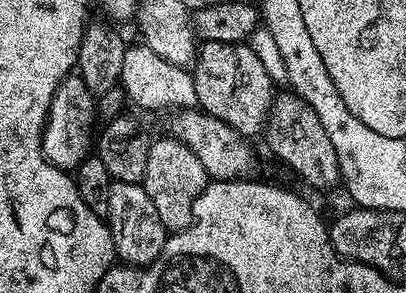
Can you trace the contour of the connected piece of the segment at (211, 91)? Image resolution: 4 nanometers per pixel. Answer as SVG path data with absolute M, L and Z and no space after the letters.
M204 41L198 47L191 73L200 111L226 122L247 138L264 129L275 97L275 83L248 43Z

